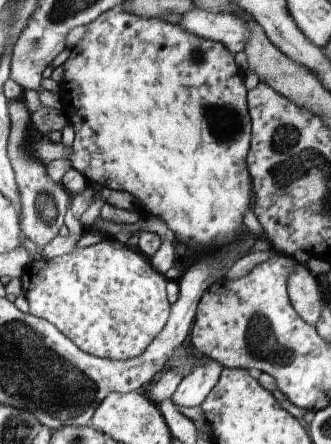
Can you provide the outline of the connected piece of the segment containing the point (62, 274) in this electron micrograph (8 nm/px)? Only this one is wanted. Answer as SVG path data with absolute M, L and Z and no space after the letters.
M102 240L90 247L76 250L54 259L32 260L21 277L22 292L30 306L29 314L48 320L87 354L110 360L130 360L144 354L154 338L165 329L170 302L166 300L166 280L134 252L120 248L114 240Z

